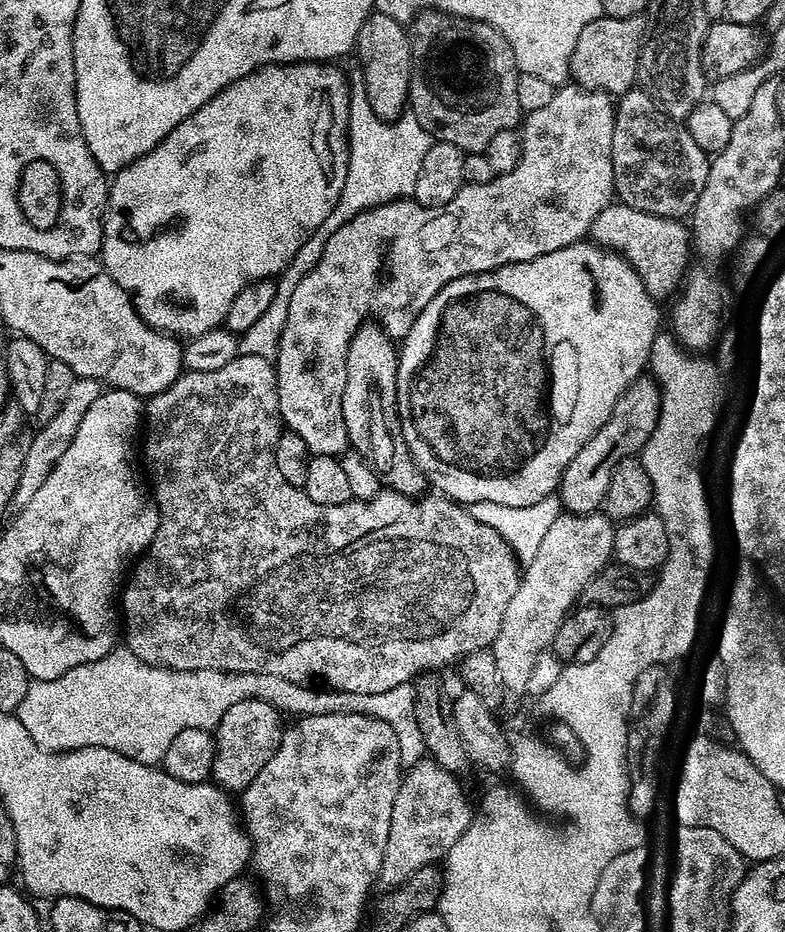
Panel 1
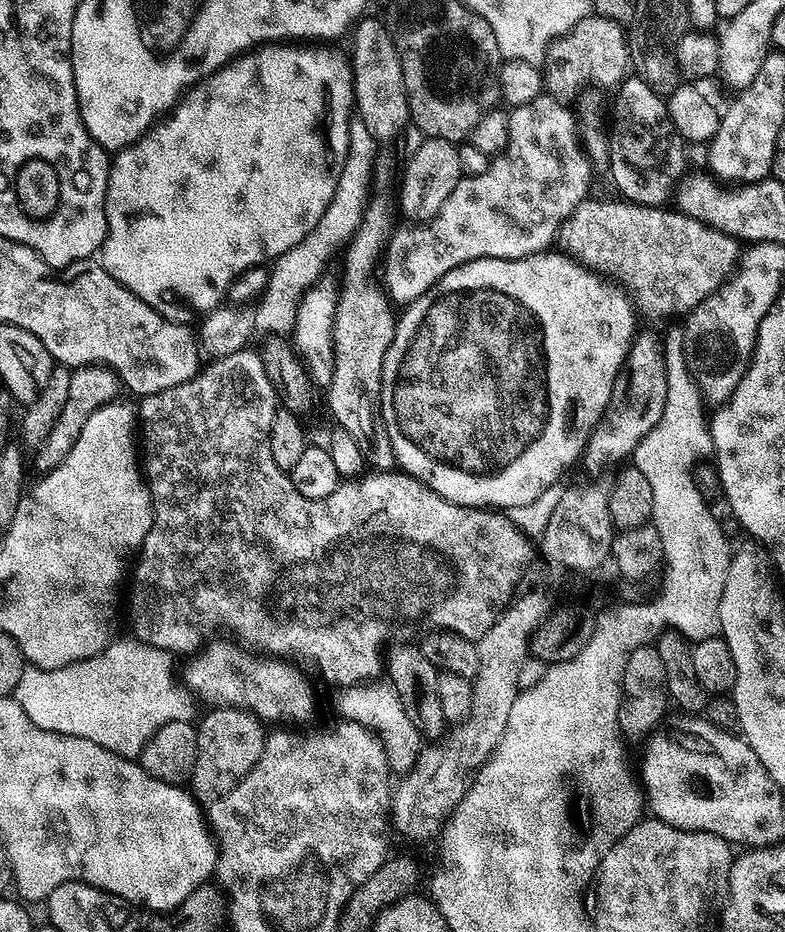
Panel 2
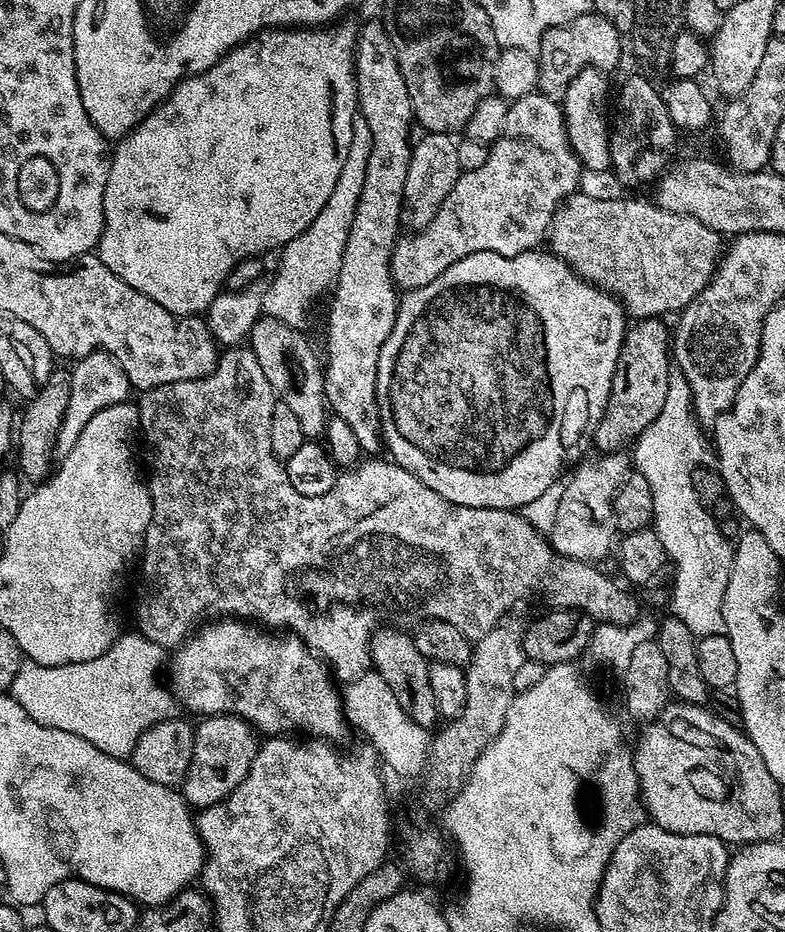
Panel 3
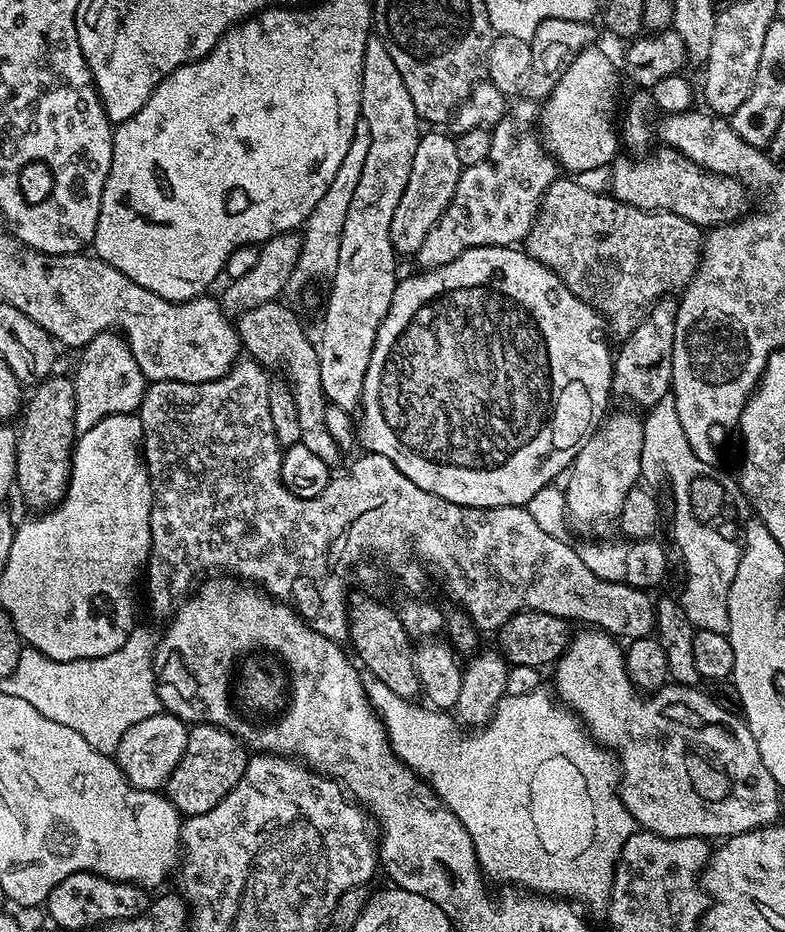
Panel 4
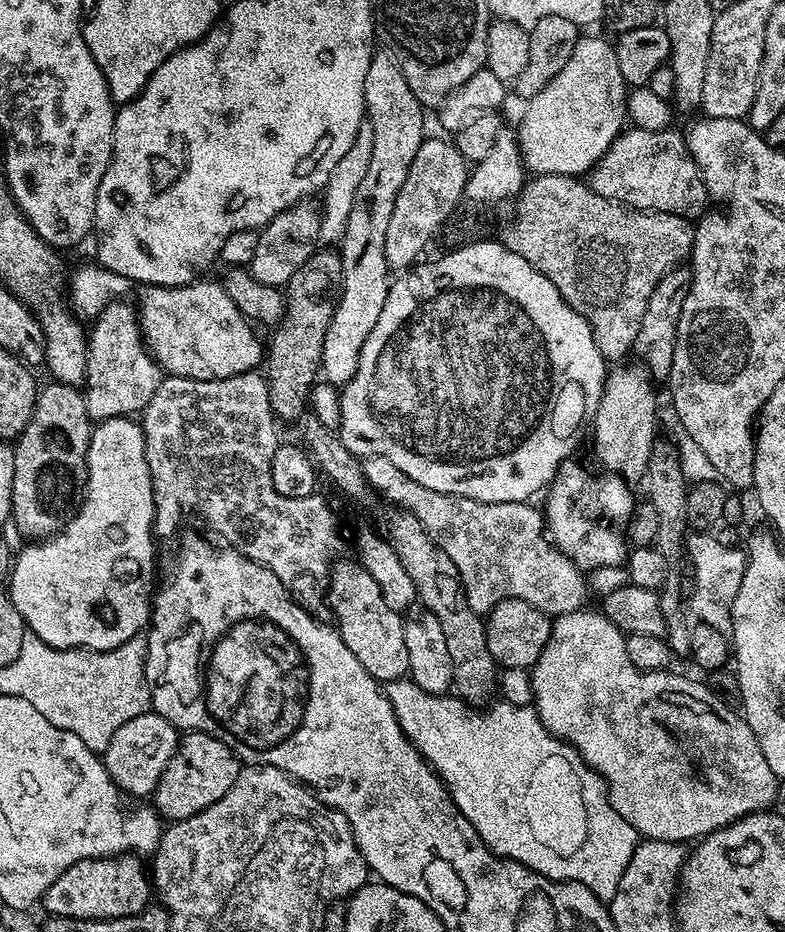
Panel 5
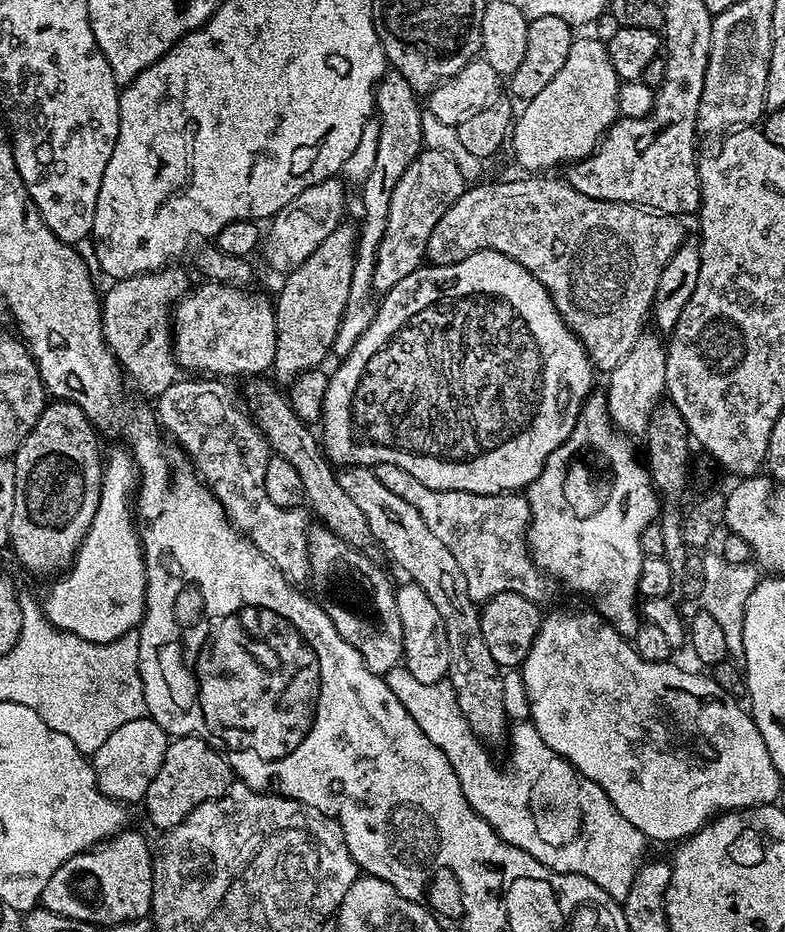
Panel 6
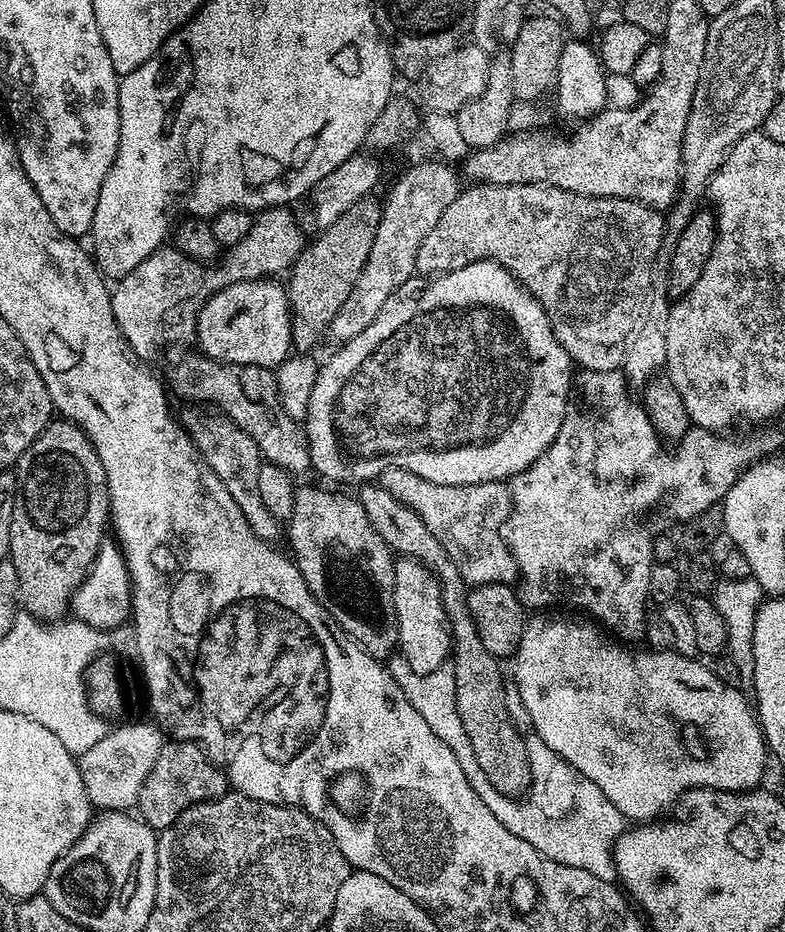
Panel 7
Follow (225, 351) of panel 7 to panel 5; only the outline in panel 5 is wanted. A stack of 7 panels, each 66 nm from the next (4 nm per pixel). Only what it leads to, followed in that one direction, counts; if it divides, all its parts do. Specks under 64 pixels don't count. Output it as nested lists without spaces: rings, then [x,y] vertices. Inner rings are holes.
[[[203,279],[180,288],[148,286],[141,291],[138,319],[152,359],[169,376],[195,380],[221,380],[259,369],[266,348],[256,337],[257,329],[240,313],[223,283]]]

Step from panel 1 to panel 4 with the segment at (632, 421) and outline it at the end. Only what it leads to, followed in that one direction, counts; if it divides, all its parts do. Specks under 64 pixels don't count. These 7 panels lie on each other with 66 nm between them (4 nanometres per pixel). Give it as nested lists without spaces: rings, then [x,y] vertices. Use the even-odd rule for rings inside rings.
[[[661,298],[657,300],[654,307],[648,312],[648,316],[630,333],[623,337],[624,344],[615,353],[612,361],[612,391],[618,397],[629,396],[635,407],[640,410],[653,408],[662,398],[672,391],[672,355],[674,354],[674,322],[676,321],[677,301],[672,298]]]

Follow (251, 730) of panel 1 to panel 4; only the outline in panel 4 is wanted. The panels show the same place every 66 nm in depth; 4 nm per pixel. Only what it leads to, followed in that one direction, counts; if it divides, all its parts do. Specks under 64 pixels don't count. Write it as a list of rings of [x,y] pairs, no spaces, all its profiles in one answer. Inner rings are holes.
[[[213,724],[191,725],[184,756],[178,766],[174,766],[166,785],[168,801],[184,818],[214,810],[214,806],[218,806],[218,802],[222,802],[222,798],[226,798],[226,794],[238,786],[249,759],[249,753],[238,737],[231,736],[225,728]]]

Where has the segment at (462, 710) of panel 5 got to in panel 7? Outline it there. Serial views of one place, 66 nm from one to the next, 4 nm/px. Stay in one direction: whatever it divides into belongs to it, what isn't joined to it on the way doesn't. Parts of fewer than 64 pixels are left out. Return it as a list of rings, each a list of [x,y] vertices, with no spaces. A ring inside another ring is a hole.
[[[399,654],[389,656],[386,667],[394,682],[398,682],[402,694],[406,694],[410,706],[414,706],[414,710],[426,718],[426,726],[430,726],[430,730],[434,730],[434,734],[442,738],[450,750],[454,750],[454,758],[460,756],[458,760],[464,760],[463,768],[468,768],[466,776],[472,776],[472,780],[476,780],[476,788],[484,792],[482,802],[490,806],[490,814],[494,814],[494,818],[498,818],[498,822],[502,822],[510,834],[518,834],[518,838],[530,842],[534,850],[554,862],[590,870],[590,874],[603,880],[617,879],[612,845],[625,832],[626,821],[618,806],[614,806],[614,802],[610,802],[610,798],[606,798],[606,794],[602,794],[602,790],[598,790],[590,778],[570,767],[562,757],[554,754],[554,750],[550,750],[550,746],[546,746],[546,742],[542,742],[542,738],[532,734],[524,742],[532,785],[523,798],[497,796],[486,774],[476,772],[476,764],[472,764],[474,750],[470,750],[466,730],[462,730],[462,718],[458,718],[451,667],[439,668],[425,676],[414,674],[414,670],[410,670],[410,662]]]

